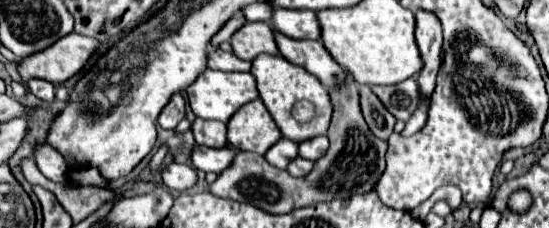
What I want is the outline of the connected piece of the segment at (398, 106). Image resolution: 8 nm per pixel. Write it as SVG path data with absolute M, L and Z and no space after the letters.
M407 79L405 83L397 83L391 87L373 87L373 93L399 121L409 121L421 99L417 79Z

